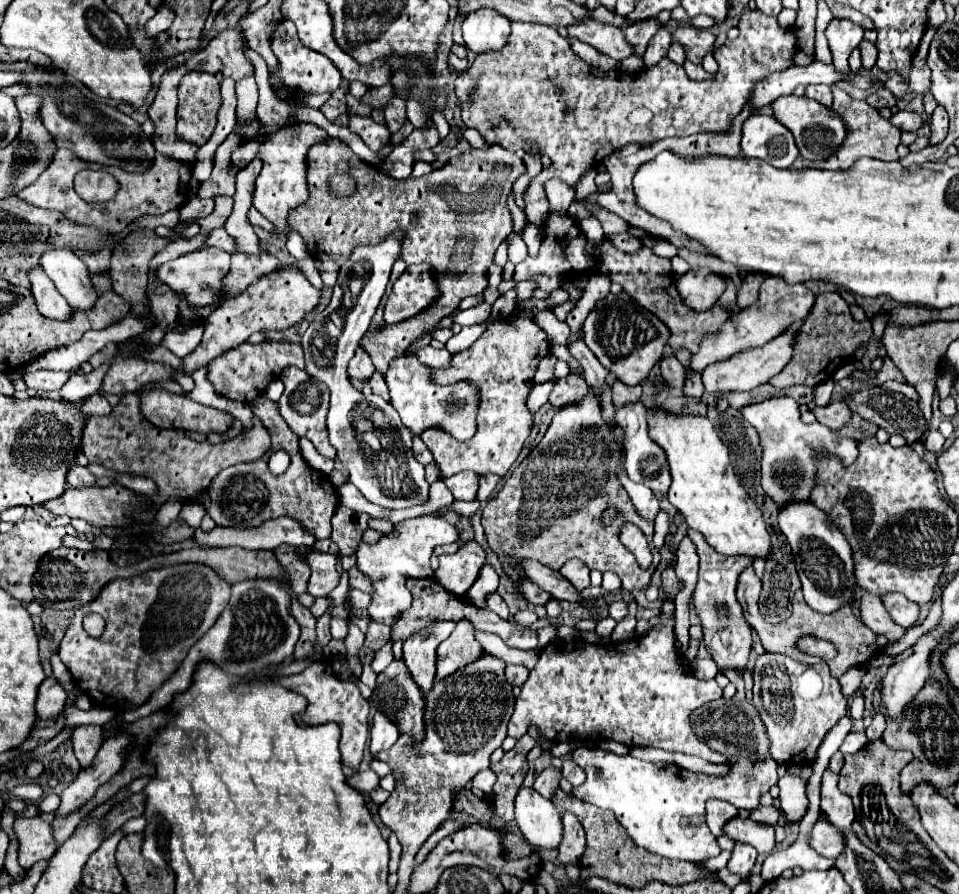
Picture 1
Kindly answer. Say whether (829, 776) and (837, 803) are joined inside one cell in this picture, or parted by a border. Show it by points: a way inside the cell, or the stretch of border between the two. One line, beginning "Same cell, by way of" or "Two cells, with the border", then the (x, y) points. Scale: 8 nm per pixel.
Same cell, by way of (831, 790)

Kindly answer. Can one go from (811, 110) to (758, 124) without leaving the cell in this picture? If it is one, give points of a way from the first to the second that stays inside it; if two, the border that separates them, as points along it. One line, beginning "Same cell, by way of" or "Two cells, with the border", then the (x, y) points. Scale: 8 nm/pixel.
Two cells, with the border (773, 115), (774, 119), (778, 120), (778, 123), (782, 123), (782, 125), (788, 128), (788, 131), (792, 132), (800, 155)

